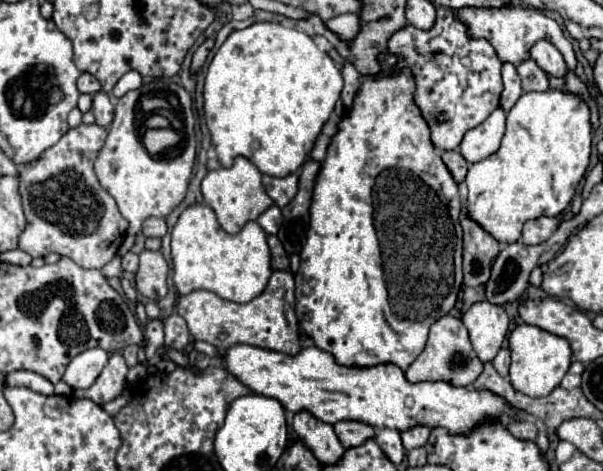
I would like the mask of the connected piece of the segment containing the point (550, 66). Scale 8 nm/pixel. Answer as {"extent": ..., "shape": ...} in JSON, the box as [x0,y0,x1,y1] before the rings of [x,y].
{"extent":[530,40,568,78],"shape":[[[540,40],[538,44],[534,44],[530,58],[550,76],[558,76],[564,78],[568,72],[568,66],[562,58],[562,54],[558,52],[558,48],[554,44],[550,44],[548,40]]]}

